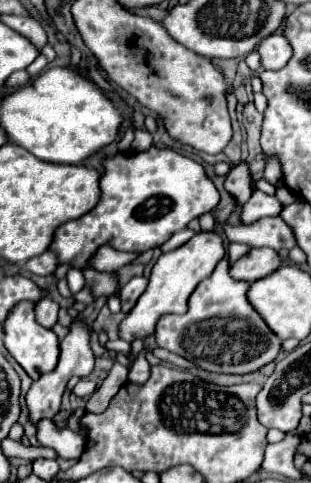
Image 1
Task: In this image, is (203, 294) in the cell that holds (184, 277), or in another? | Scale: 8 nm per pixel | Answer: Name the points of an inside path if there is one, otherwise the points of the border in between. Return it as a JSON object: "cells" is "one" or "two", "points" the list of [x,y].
{"cells":"two","points":[[153,335],[156,323],[162,315],[184,314],[187,311],[187,300],[194,292],[194,289],[214,272],[216,265],[224,258]]}

